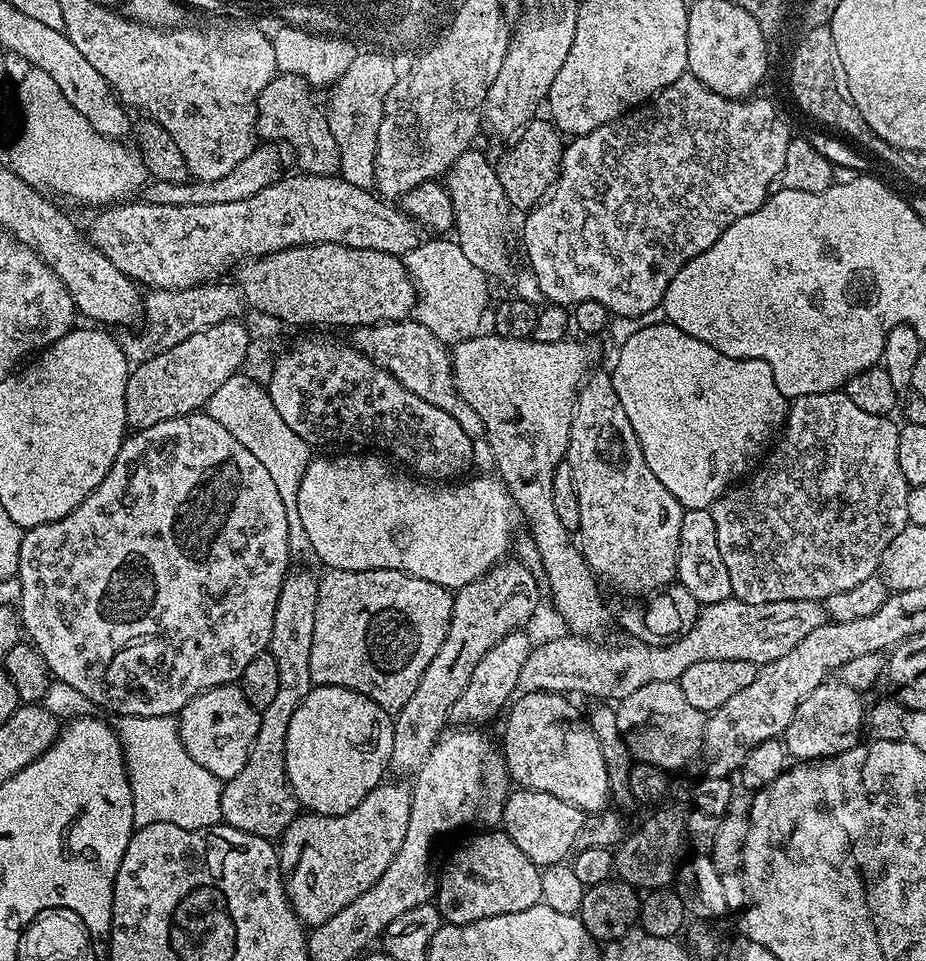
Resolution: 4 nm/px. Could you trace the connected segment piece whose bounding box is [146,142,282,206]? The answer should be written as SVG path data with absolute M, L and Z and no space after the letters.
M268 142L261 143L252 149L250 154L246 154L246 158L242 158L242 162L238 162L238 166L234 166L234 170L230 170L230 174L226 174L226 178L218 178L217 180L197 180L182 184L174 182L164 182L157 180L149 183L146 188L147 203L161 204L162 206L210 206L218 202L242 202L242 198L254 198L254 194L258 194L262 190L266 190L266 186L275 184L281 179L280 172L280 156L275 152L273 145Z

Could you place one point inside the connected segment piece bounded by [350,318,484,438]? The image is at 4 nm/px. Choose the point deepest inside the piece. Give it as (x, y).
(406, 348)

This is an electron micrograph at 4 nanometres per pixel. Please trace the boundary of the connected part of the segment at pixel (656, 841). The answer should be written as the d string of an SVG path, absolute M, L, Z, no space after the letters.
M685 804L657 807L657 812L637 832L629 831L616 845L614 872L619 879L637 890L666 888L675 881L676 871L685 860L711 849L716 840L717 817L707 816L702 810Z

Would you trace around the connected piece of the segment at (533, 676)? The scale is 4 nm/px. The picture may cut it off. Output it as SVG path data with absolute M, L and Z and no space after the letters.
M735 598L705 604L700 609L700 616L694 626L686 634L682 634L669 644L647 644L641 640L625 639L625 644L596 644L595 639L563 634L548 640L545 644L537 643L532 653L526 658L526 666L522 666L518 674L516 696L525 696L531 692L558 692L573 694L581 692L584 696L596 696L600 702L619 702L630 698L637 690L642 690L650 682L679 681L686 669L697 662L738 662L745 660L754 665L769 664L774 658L782 658L793 646L798 646L810 630L818 630L818 626L826 623L824 605L818 600L778 601L764 605L747 605Z

